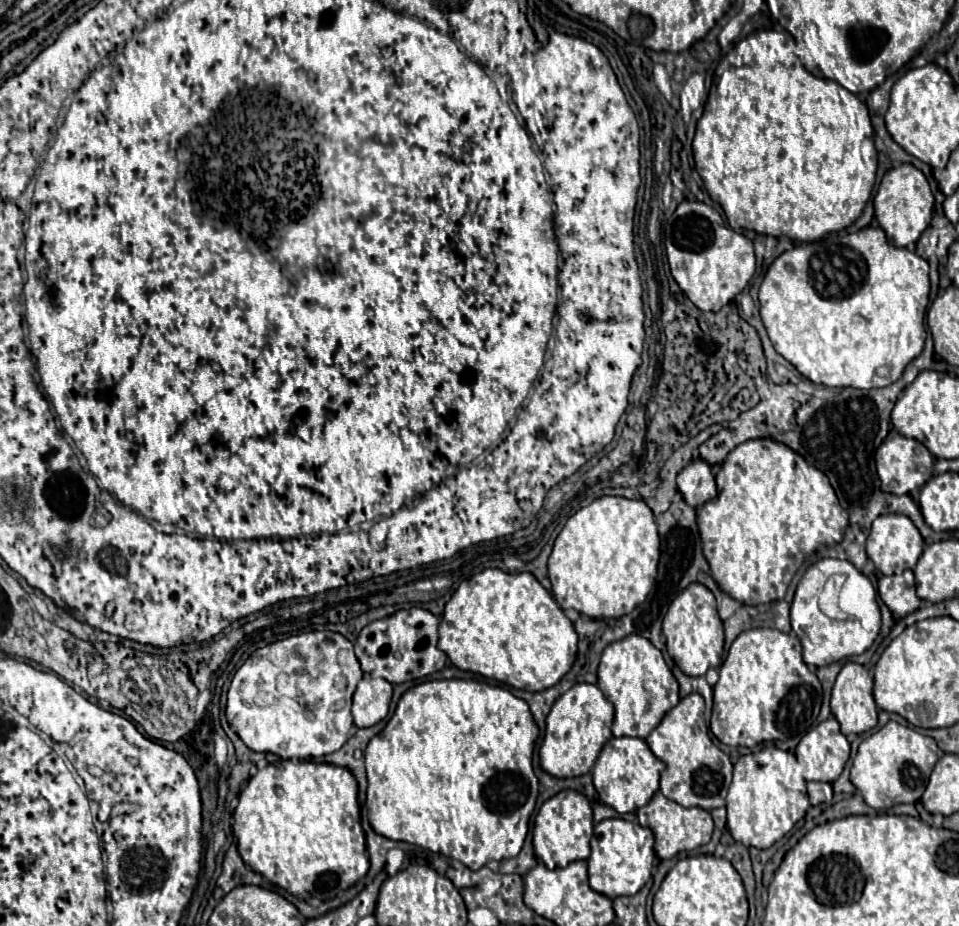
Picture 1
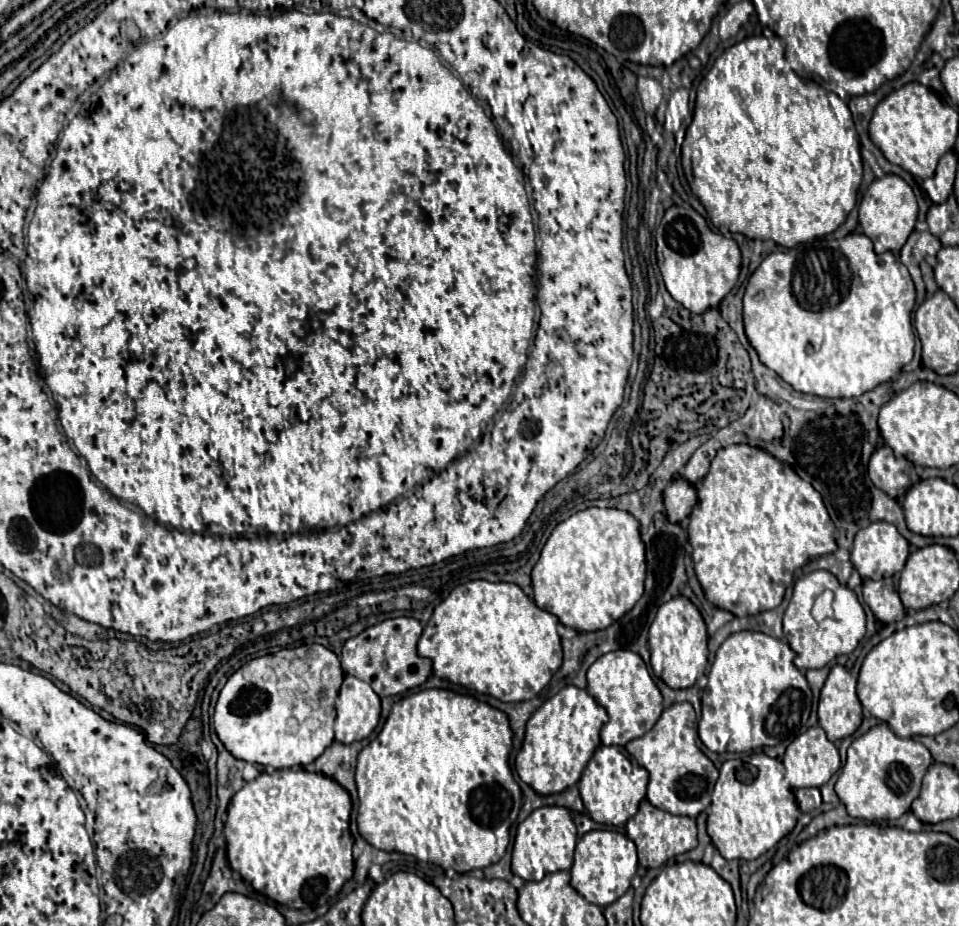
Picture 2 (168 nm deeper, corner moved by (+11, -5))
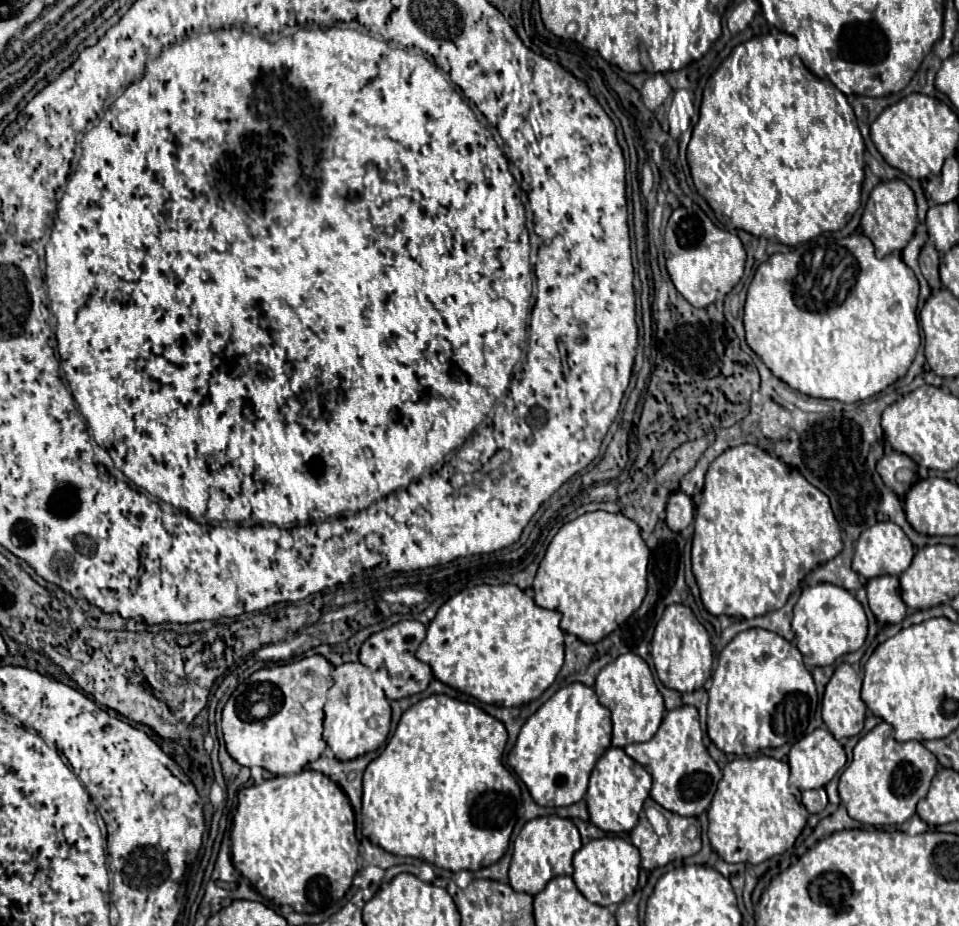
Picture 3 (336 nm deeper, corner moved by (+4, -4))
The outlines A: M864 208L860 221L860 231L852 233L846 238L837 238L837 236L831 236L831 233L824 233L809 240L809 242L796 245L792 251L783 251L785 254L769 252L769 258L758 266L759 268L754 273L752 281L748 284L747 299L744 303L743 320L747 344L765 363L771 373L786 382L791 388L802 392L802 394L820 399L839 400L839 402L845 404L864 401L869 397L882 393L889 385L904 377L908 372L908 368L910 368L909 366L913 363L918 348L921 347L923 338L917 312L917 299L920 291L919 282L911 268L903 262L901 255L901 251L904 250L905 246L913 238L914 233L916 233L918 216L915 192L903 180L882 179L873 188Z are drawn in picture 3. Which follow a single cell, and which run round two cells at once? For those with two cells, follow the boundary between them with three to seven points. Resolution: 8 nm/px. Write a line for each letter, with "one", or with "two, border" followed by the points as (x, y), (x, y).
A: two, border (860, 230), (870, 240), (874, 253), (879, 257), (887, 253), (900, 252)

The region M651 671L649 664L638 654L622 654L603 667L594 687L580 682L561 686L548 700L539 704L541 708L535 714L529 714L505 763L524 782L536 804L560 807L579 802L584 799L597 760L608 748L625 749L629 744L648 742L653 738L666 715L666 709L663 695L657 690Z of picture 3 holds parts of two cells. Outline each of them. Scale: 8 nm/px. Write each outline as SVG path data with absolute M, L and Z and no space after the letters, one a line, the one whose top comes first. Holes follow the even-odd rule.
M626 653L605 665L598 673L594 689L599 703L611 712L611 747L625 749L629 744L648 742L659 730L666 709L663 695L657 690L651 671L641 656Z
M580 682L561 686L548 700L539 705L541 708L535 714L529 714L505 763L514 775L524 782L536 804L546 807L569 806L584 799L597 760L611 747L611 712L599 703L594 687L585 686Z

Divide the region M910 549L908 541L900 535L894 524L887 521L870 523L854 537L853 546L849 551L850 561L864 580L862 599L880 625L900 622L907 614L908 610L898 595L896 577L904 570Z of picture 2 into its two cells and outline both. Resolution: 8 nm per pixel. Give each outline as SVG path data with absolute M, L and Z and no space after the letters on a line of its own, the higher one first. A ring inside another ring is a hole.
M876 521L870 523L864 530L858 531L851 546L850 561L854 569L865 579L884 579L887 577L898 577L904 570L911 547L903 535L894 527L894 524L887 521Z
M896 577L863 581L862 599L880 625L900 622L907 614L898 595Z

